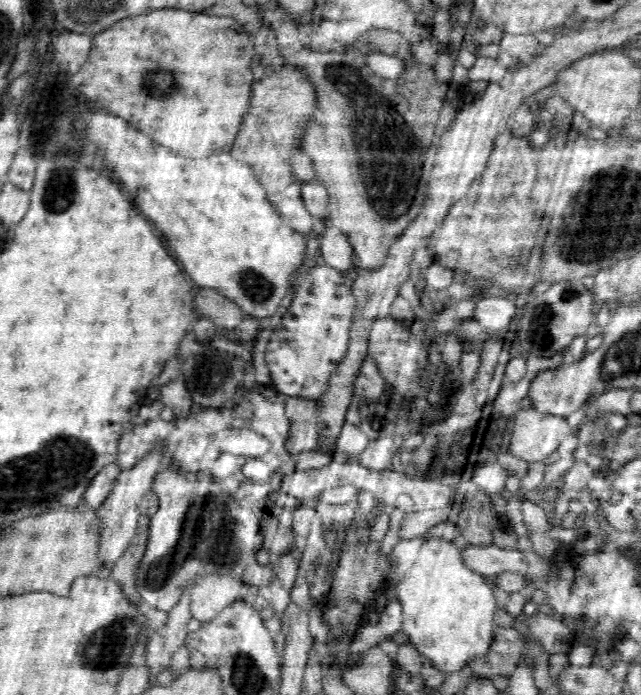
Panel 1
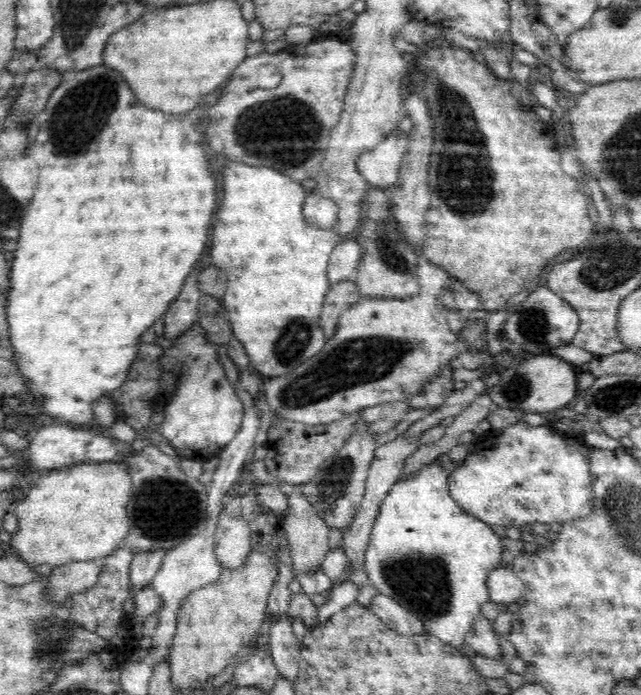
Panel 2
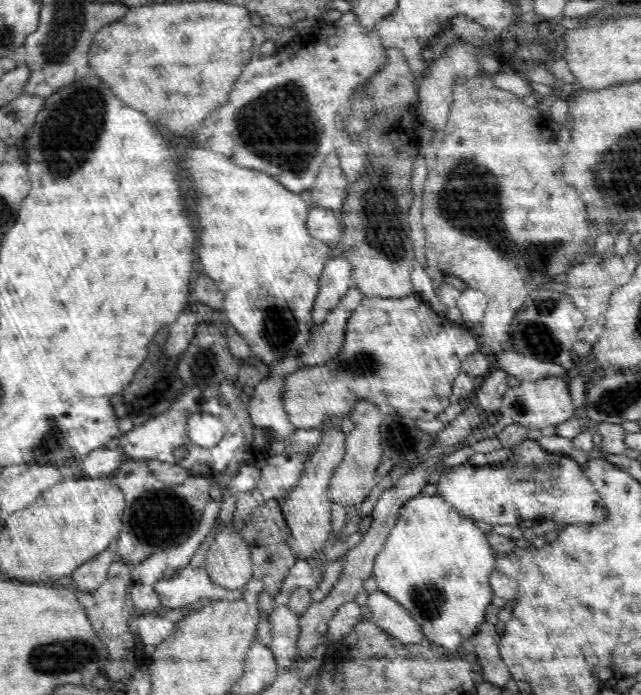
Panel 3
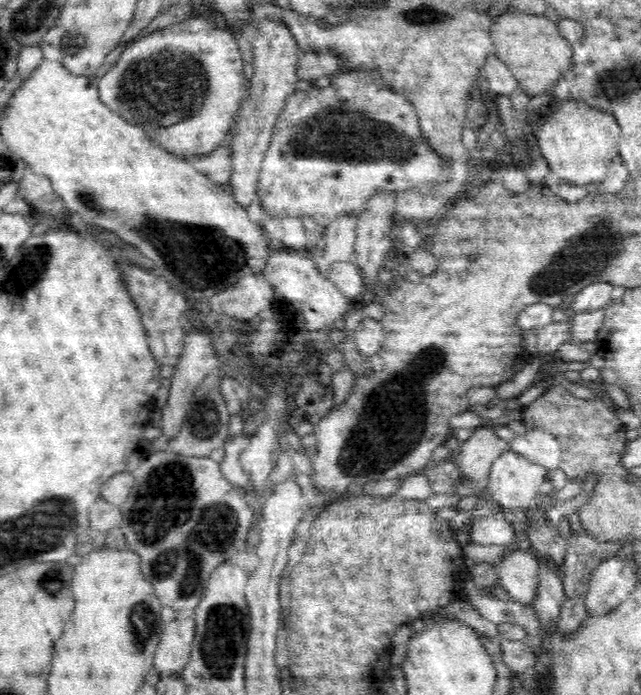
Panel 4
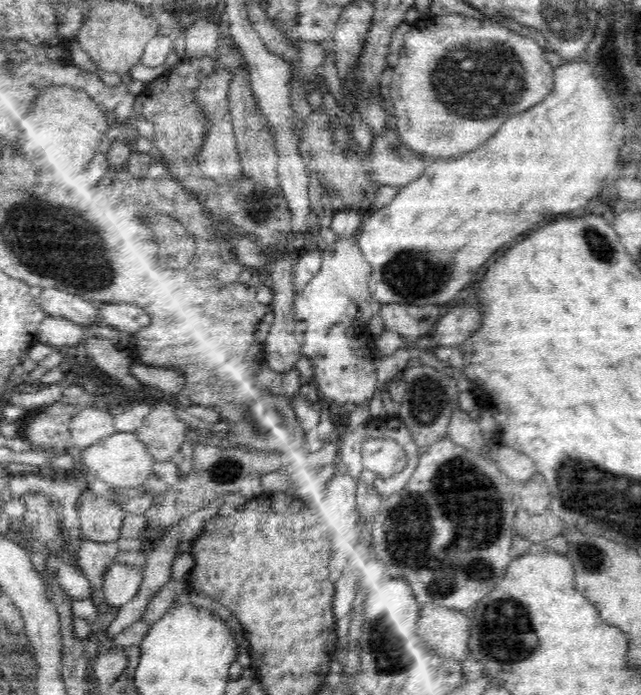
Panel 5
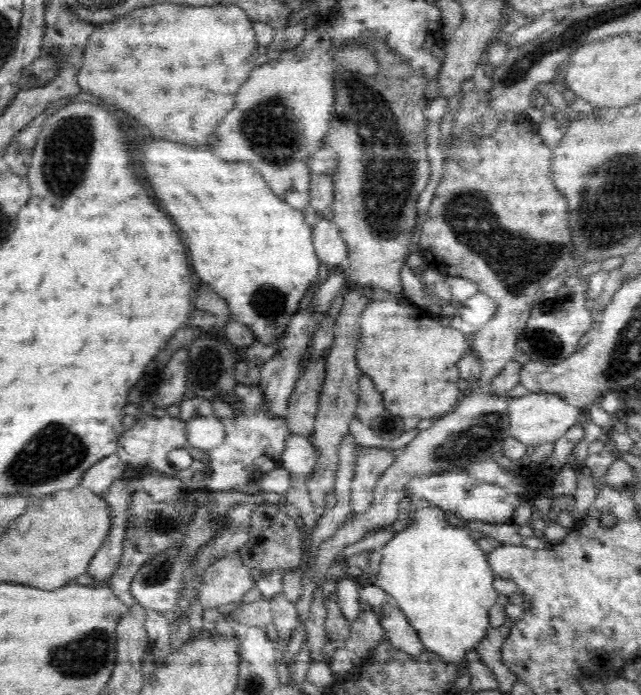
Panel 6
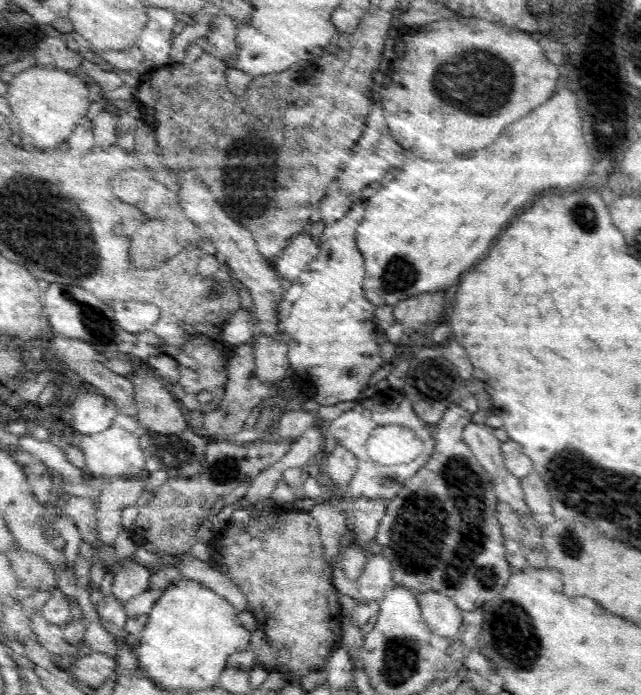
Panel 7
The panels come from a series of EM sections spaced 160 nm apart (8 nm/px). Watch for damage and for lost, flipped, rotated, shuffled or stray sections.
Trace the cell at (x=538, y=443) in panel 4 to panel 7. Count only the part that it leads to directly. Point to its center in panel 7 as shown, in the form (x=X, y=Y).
(x=92, y=413)

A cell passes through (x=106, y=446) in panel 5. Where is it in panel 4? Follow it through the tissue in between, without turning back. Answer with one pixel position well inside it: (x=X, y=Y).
(x=514, y=483)

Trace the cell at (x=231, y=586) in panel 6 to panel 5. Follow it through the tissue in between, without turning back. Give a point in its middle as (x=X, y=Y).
(x=444, y=628)

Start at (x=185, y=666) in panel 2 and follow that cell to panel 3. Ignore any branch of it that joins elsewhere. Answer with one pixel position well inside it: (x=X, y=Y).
(x=206, y=656)

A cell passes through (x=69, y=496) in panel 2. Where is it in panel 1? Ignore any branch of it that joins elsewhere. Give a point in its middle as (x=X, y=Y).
(x=48, y=553)

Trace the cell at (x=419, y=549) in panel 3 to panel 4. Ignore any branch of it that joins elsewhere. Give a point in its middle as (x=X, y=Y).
(x=451, y=676)

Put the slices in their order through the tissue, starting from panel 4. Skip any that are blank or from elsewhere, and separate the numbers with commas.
4, 5, 7, 1, 6, 3, 2

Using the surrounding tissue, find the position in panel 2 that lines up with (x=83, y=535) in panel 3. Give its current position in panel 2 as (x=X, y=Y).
(x=87, y=532)

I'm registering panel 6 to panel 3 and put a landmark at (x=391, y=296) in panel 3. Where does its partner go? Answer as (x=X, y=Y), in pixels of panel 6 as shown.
(x=391, y=296)

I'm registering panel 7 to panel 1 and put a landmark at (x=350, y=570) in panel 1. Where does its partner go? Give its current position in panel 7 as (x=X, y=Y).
(x=290, y=570)

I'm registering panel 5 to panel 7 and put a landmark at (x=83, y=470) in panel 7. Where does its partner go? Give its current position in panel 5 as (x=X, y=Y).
(x=73, y=464)

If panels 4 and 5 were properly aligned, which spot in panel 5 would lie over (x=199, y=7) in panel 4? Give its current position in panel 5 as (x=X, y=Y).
(x=440, y=6)

